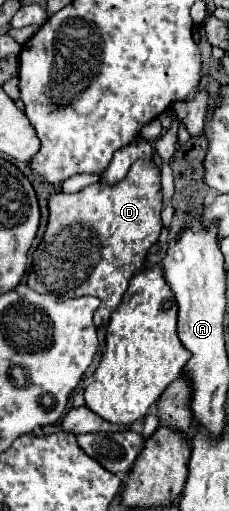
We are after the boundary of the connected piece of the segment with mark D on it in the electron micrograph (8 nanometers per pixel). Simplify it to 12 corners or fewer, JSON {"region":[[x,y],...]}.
{"region":[[161,184],[49,198],[29,288],[97,296],[109,324],[161,232]]}

